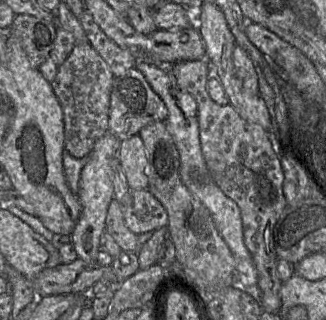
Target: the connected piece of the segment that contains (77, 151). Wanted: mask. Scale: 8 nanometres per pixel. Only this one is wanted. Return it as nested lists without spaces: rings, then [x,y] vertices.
[[[89,42],[75,44],[69,56],[51,82],[52,89],[61,105],[64,117],[64,149],[74,158],[87,157],[96,141],[108,131],[110,92],[113,73],[105,60],[96,52]]]

